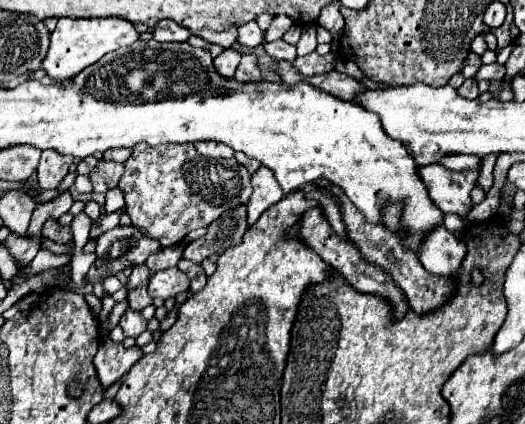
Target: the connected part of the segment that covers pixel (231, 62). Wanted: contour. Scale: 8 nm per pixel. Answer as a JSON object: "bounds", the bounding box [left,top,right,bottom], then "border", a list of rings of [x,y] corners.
{"bounds":[214,48,240,78],"border":[[[224,48],[224,50],[214,58],[214,66],[216,66],[216,70],[218,70],[224,78],[234,76],[238,62],[240,62],[240,54],[238,54],[234,48]]]}

